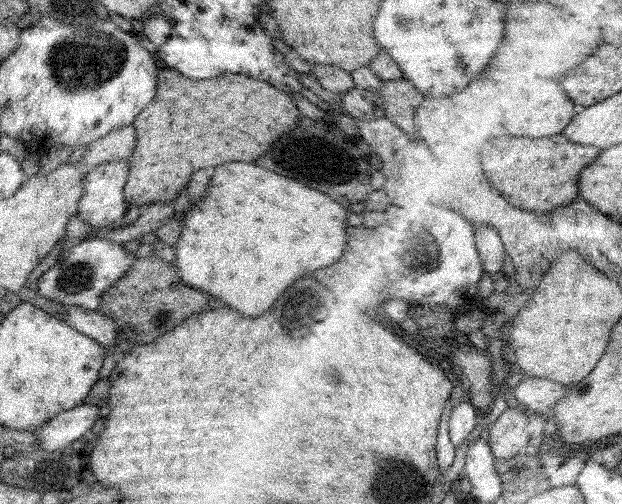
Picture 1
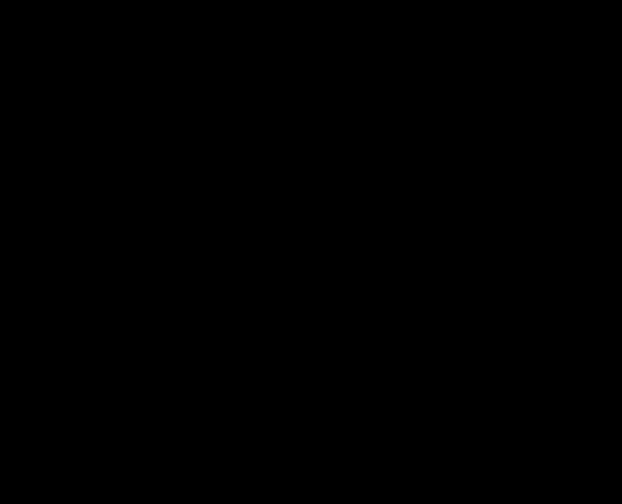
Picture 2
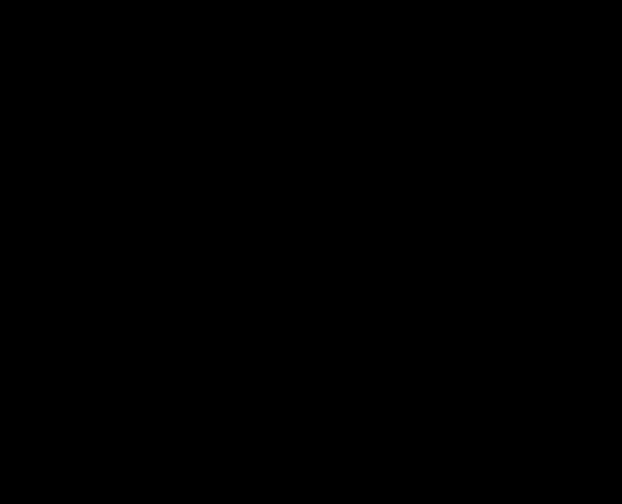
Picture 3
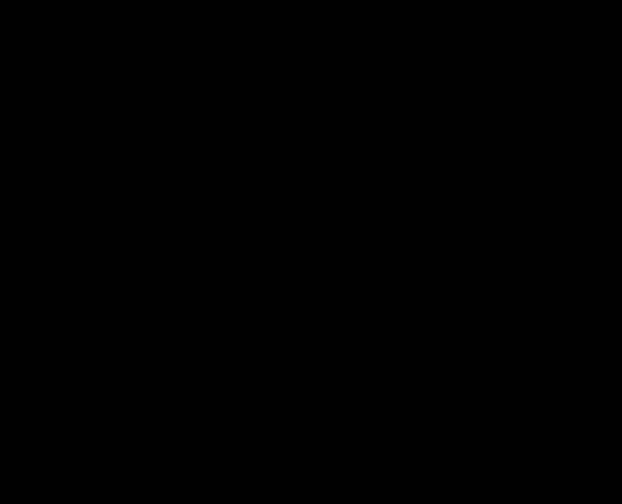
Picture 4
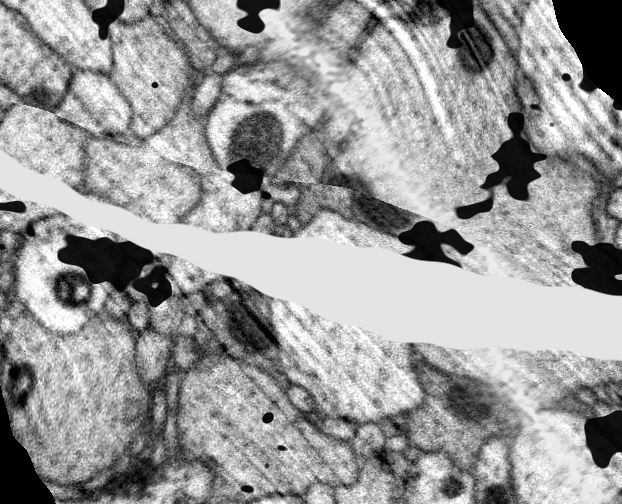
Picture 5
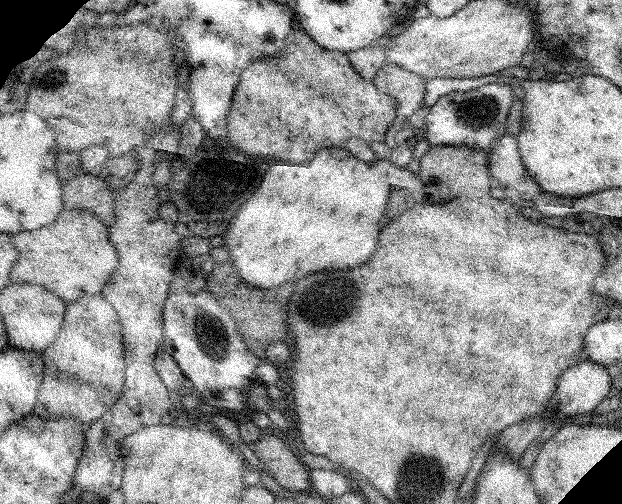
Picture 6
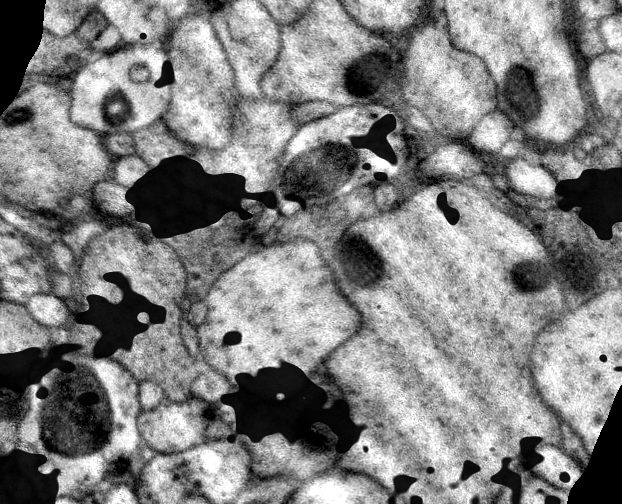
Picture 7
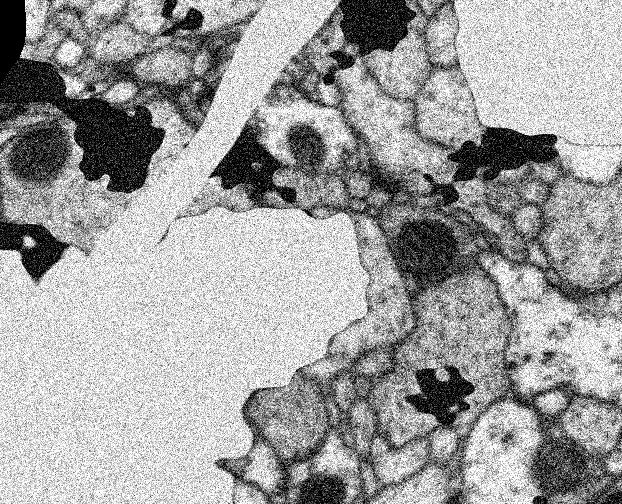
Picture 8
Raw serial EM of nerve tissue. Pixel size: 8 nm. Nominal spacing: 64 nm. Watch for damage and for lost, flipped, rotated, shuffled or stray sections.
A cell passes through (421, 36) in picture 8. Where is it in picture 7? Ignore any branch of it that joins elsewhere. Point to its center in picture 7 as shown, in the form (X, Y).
(341, 61)

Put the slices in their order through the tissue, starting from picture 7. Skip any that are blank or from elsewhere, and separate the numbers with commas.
7, 5, 1, 6, 8

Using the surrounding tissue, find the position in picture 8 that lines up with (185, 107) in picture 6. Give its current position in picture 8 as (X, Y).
(533, 264)

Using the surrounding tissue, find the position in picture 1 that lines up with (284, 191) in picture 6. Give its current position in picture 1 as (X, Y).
(276, 196)

